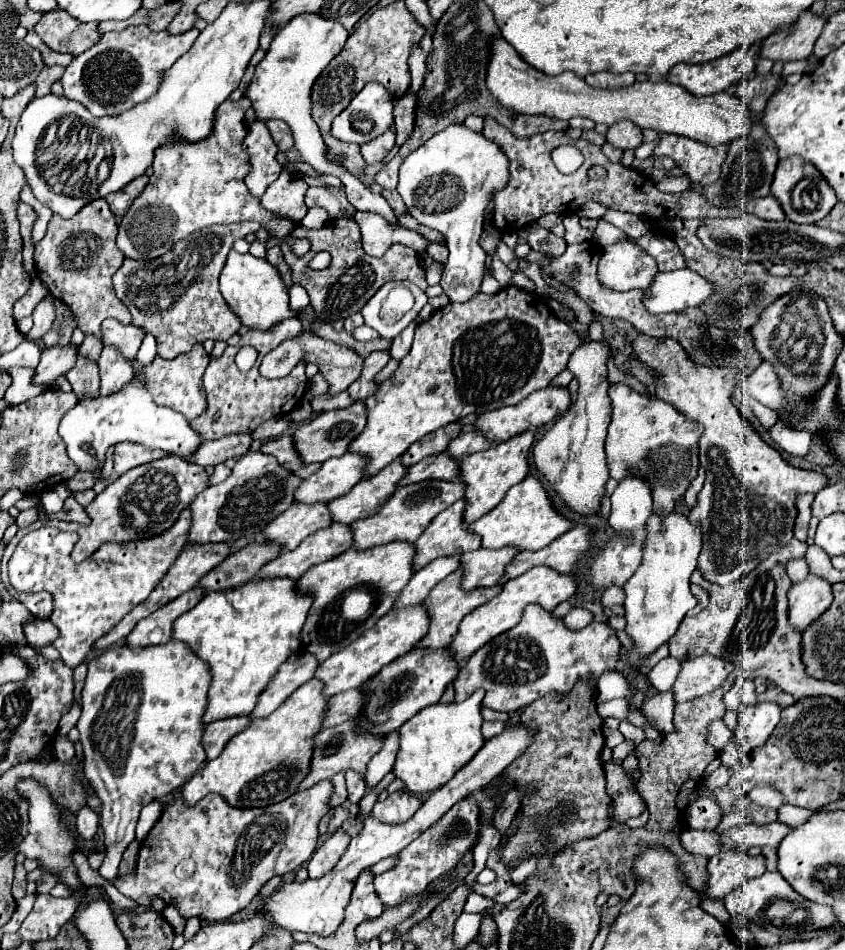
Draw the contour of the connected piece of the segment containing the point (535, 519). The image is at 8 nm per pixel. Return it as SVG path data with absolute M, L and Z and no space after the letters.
M527 477L515 487L511 487L505 499L495 509L491 509L487 515L469 525L469 531L481 537L481 547L485 549L515 547L517 551L539 551L569 529L571 521L561 517L553 509L541 481L535 477Z

